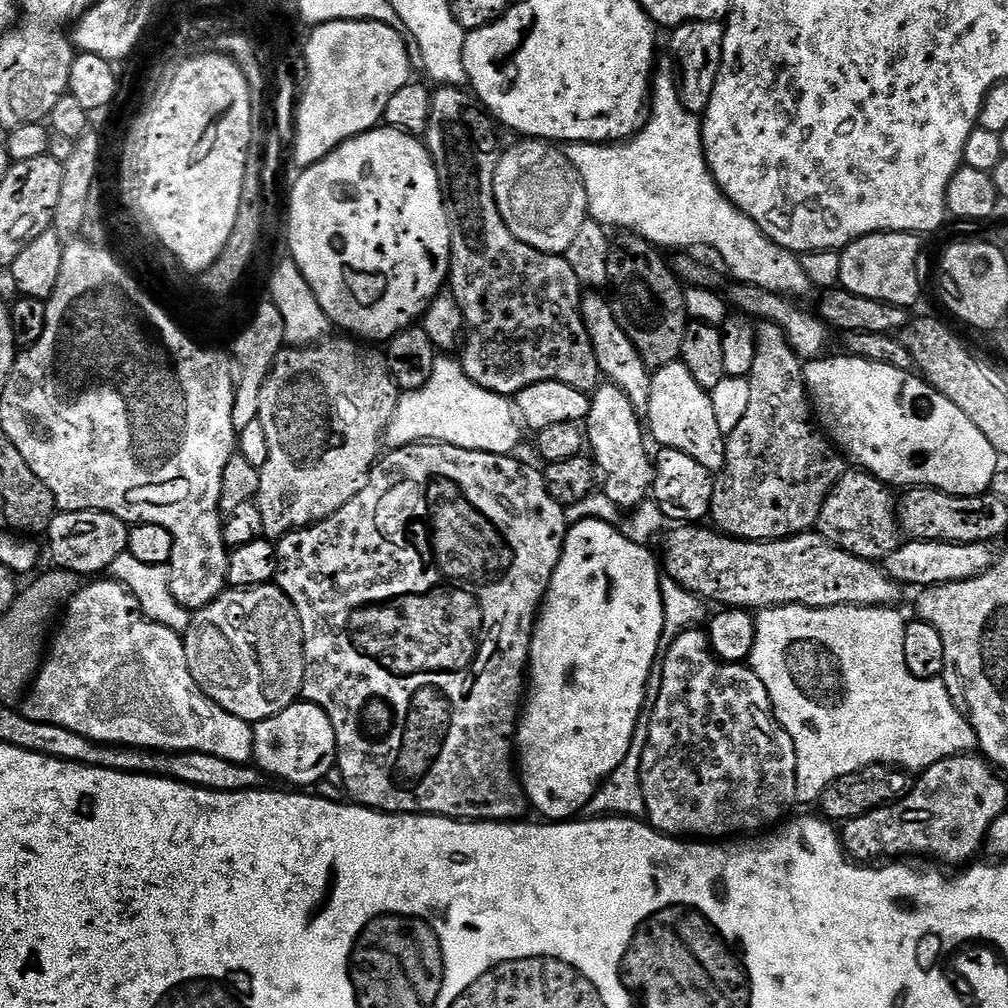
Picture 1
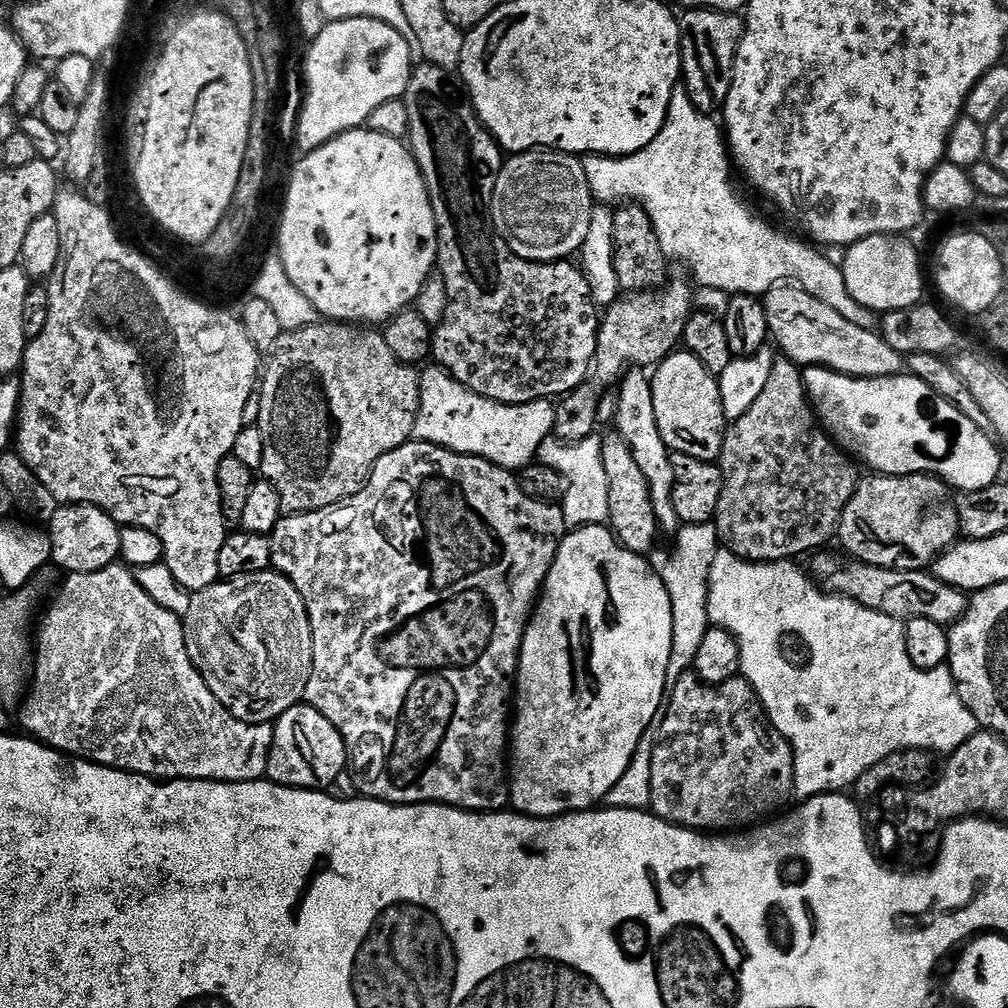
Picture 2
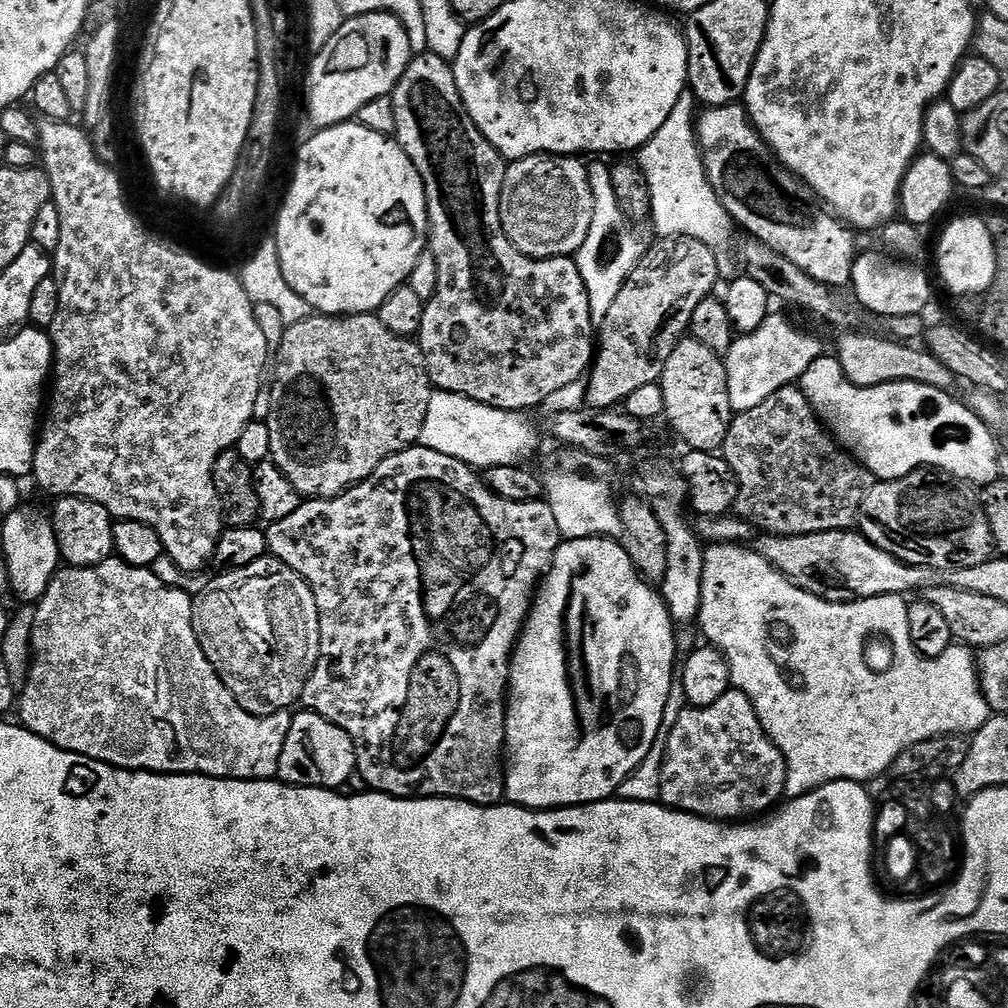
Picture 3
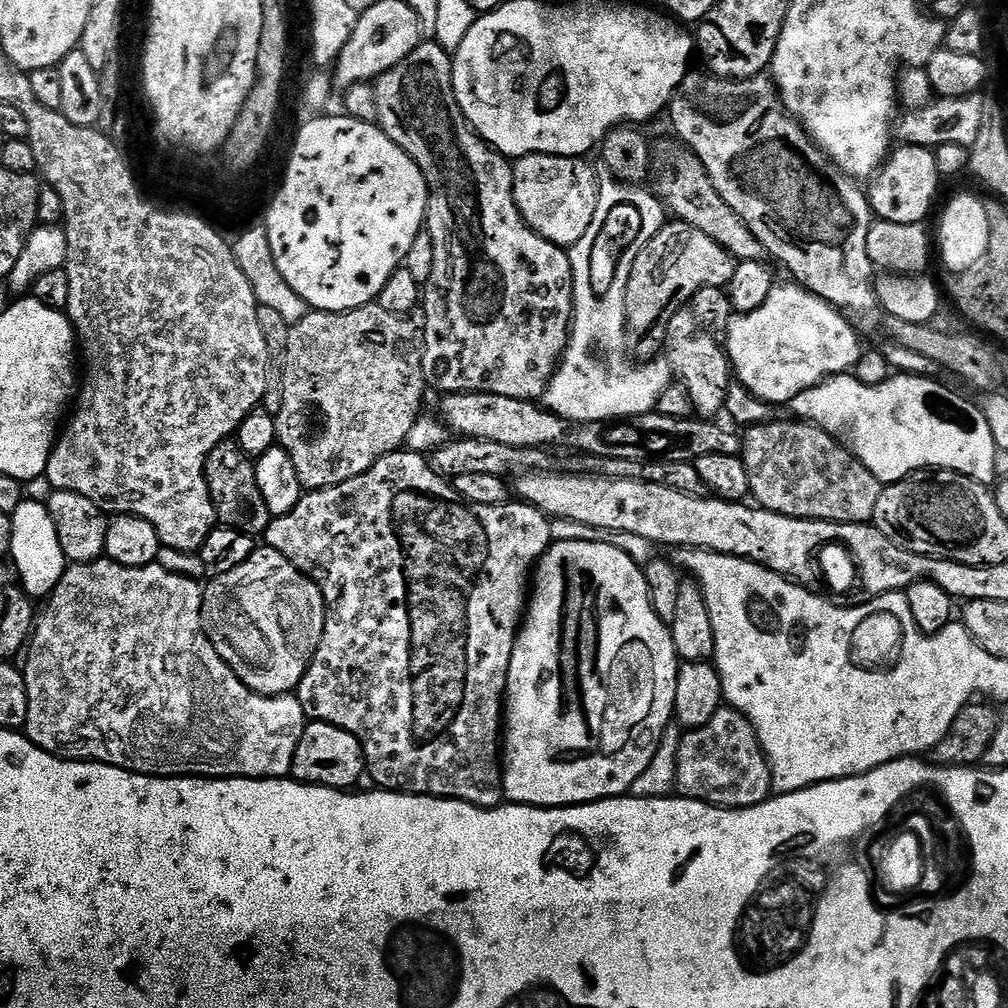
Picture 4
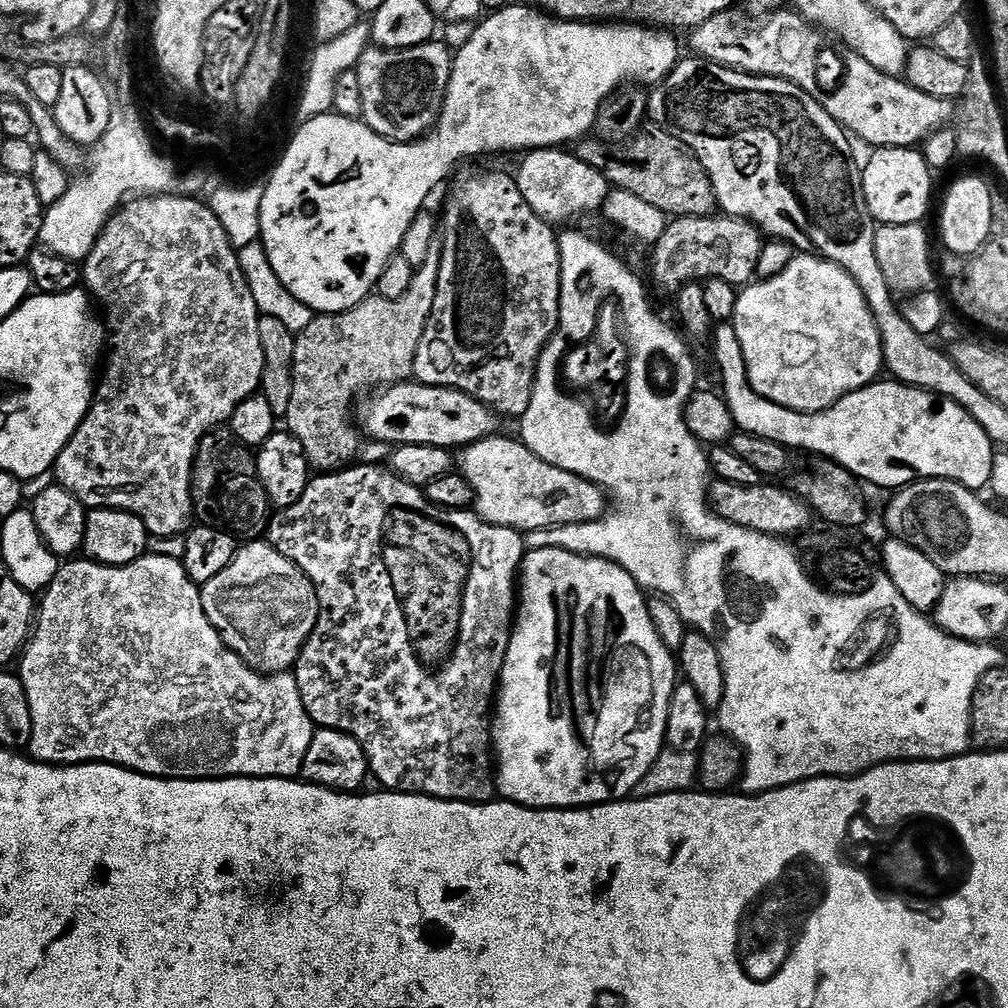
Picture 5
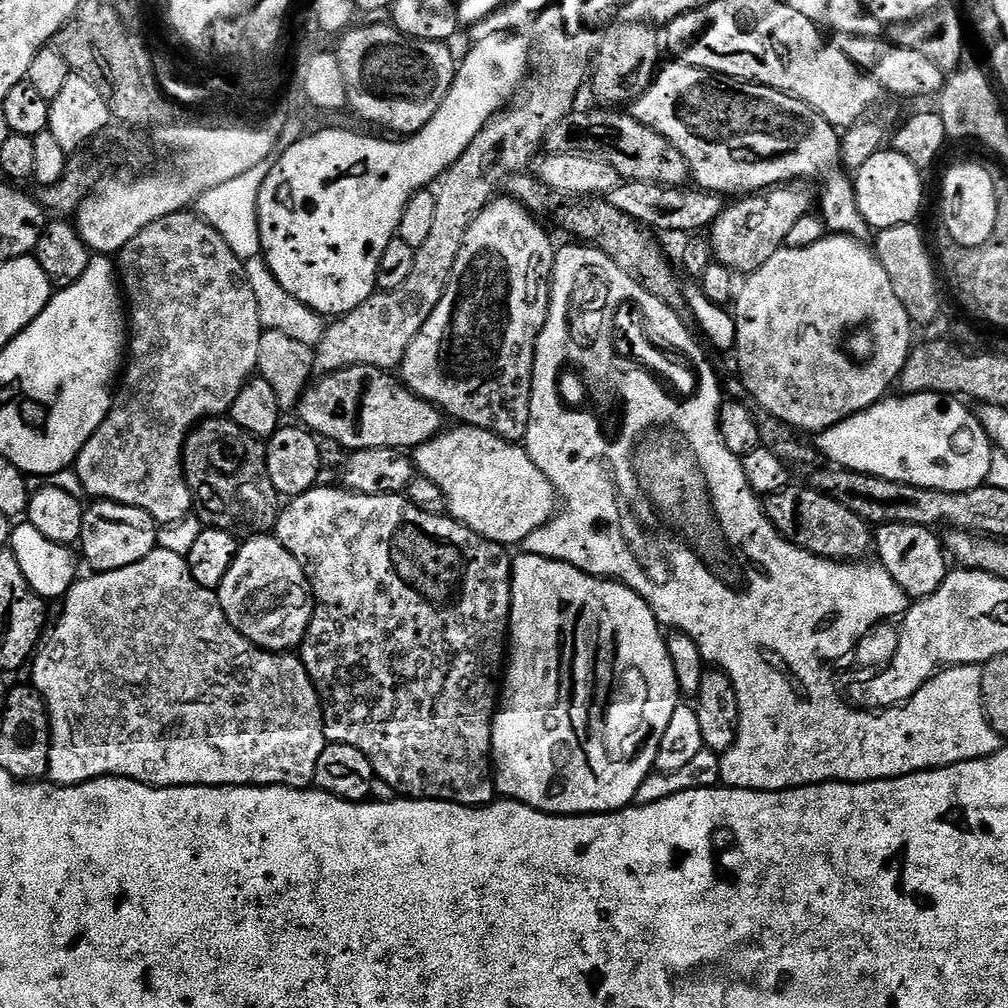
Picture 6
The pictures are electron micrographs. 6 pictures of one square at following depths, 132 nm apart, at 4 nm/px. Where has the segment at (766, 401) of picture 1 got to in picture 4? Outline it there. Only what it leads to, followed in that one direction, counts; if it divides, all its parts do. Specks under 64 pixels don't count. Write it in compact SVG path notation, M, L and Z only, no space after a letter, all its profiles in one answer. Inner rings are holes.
M772 418L743 429L742 459L750 478L751 499L761 508L790 518L835 524L869 523L874 506L878 506L880 480L862 466L854 453L817 424L787 419Z

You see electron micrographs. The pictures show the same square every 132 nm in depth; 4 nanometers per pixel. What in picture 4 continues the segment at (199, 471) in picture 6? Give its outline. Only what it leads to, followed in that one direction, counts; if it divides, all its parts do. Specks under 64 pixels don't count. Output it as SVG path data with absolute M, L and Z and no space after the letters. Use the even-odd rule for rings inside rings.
M235 439L223 440L218 446L214 446L214 450L210 450L206 458L204 477L208 483L217 521L223 527L244 532L253 538L259 537L268 529L274 517L266 506L266 498L262 498L262 490L258 490L256 465L253 457L247 456Z

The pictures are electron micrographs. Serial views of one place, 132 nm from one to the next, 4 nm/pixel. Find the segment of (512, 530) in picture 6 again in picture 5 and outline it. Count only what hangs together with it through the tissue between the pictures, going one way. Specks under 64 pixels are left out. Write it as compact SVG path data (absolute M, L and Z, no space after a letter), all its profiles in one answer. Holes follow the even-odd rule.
M504 435L488 436L459 453L458 468L472 487L476 515L491 524L527 534L563 528L565 524L589 524L606 514L605 489L578 474L550 466L519 439Z

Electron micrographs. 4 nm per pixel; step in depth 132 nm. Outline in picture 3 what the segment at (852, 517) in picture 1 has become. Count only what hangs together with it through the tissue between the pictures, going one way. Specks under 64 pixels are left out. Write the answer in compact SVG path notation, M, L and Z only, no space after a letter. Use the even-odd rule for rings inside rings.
M917 468L909 476L873 483L866 494L866 502L860 507L858 528L864 537L874 542L874 546L886 550L886 554L894 554L894 558L902 562L913 564L915 568L935 568L945 573L954 568L982 566L994 556L992 531L981 493L967 480L931 468Z

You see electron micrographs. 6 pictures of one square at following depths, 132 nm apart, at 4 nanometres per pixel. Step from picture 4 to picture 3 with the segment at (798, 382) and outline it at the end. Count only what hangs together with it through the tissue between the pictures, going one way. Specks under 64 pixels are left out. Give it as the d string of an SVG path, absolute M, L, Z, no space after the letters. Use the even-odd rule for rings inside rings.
M769 314L758 330L737 335L724 357L733 413L754 410L754 406L766 402L770 394L778 394L778 390L795 385L825 352L818 337L807 336L786 317L776 314Z

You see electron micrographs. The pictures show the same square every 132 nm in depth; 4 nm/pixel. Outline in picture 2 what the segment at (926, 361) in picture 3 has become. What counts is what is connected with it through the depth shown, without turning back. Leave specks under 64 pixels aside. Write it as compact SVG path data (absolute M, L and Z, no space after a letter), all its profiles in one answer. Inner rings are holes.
M785 282L764 293L762 299L769 337L774 344L776 340L775 347L796 364L829 368L831 372L861 376L867 380L879 376L898 376L905 371L905 357L894 350L894 346L887 344L879 331L846 322L838 310L830 310L826 302L818 302L818 298L806 289Z

